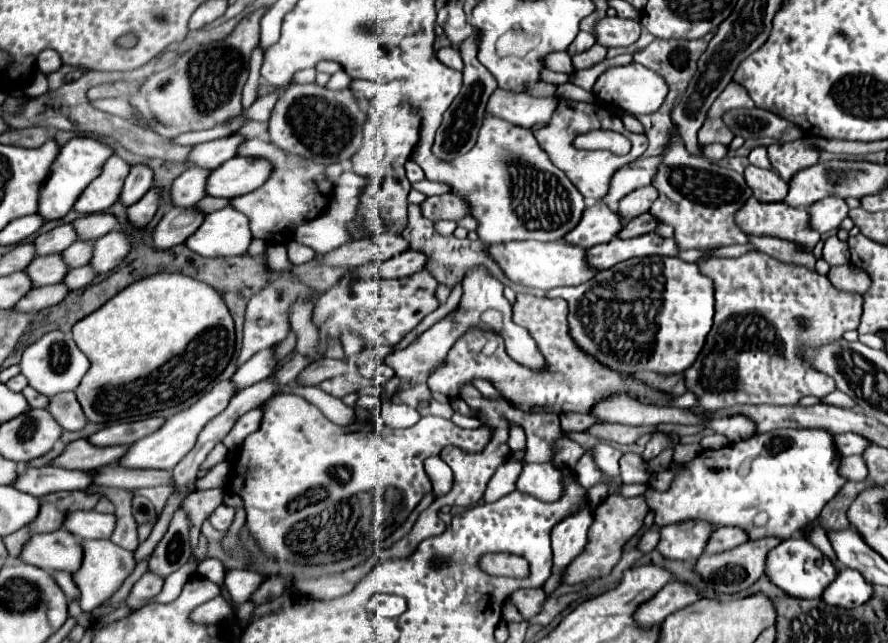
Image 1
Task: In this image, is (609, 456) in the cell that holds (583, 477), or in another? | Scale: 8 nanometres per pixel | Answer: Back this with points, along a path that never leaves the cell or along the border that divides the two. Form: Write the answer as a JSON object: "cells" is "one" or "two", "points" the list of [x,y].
{"cells":"two","points":[[594,448],[594,462],[596,462],[596,466],[599,466],[599,469],[606,476],[608,476],[609,479]]}

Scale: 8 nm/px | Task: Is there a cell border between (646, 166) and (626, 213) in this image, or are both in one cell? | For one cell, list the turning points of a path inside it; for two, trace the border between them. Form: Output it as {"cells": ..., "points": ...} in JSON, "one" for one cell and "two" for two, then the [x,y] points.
{"cells":"two","points":[[618,212],[619,203],[623,197],[632,193],[635,189],[652,184]]}

